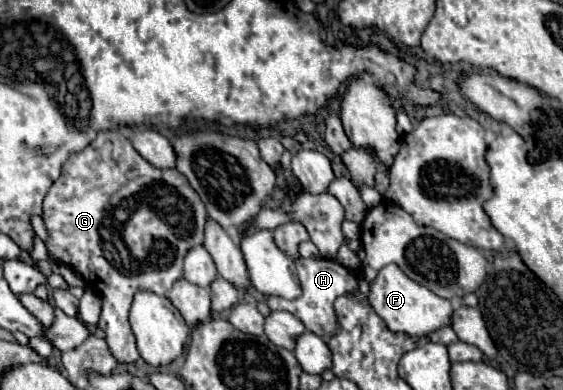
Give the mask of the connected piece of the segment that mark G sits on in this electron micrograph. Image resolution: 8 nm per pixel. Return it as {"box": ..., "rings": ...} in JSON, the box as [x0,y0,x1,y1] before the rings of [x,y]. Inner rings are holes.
{"box":[43,130,209,362],"rings":[[[119,130],[99,132],[95,144],[91,142],[83,152],[71,154],[63,166],[61,176],[53,182],[43,200],[43,222],[49,230],[47,248],[55,262],[71,266],[101,298],[99,328],[107,334],[107,344],[119,362],[135,362],[139,358],[135,336],[129,326],[129,308],[133,296],[141,290],[157,296],[167,296],[171,286],[183,278],[183,260],[191,248],[203,244],[205,224],[209,216],[187,178],[175,168],[159,170],[151,166]]]}

